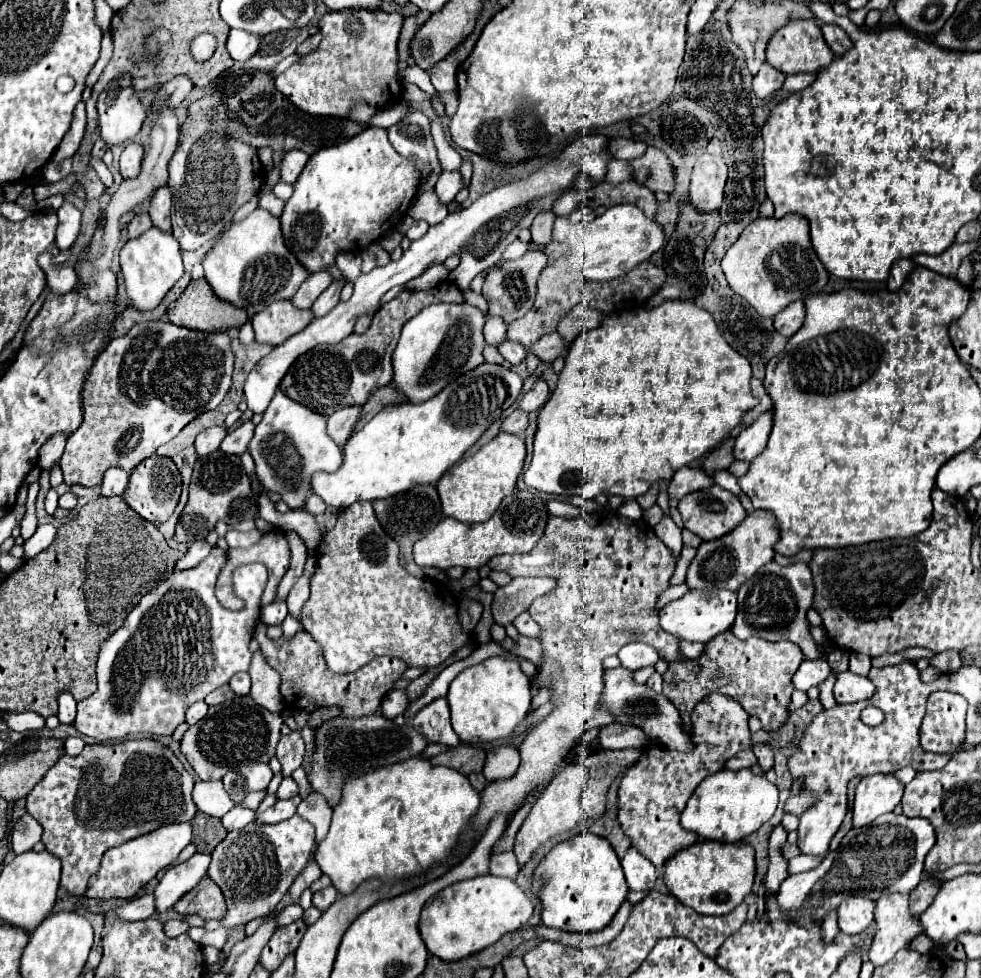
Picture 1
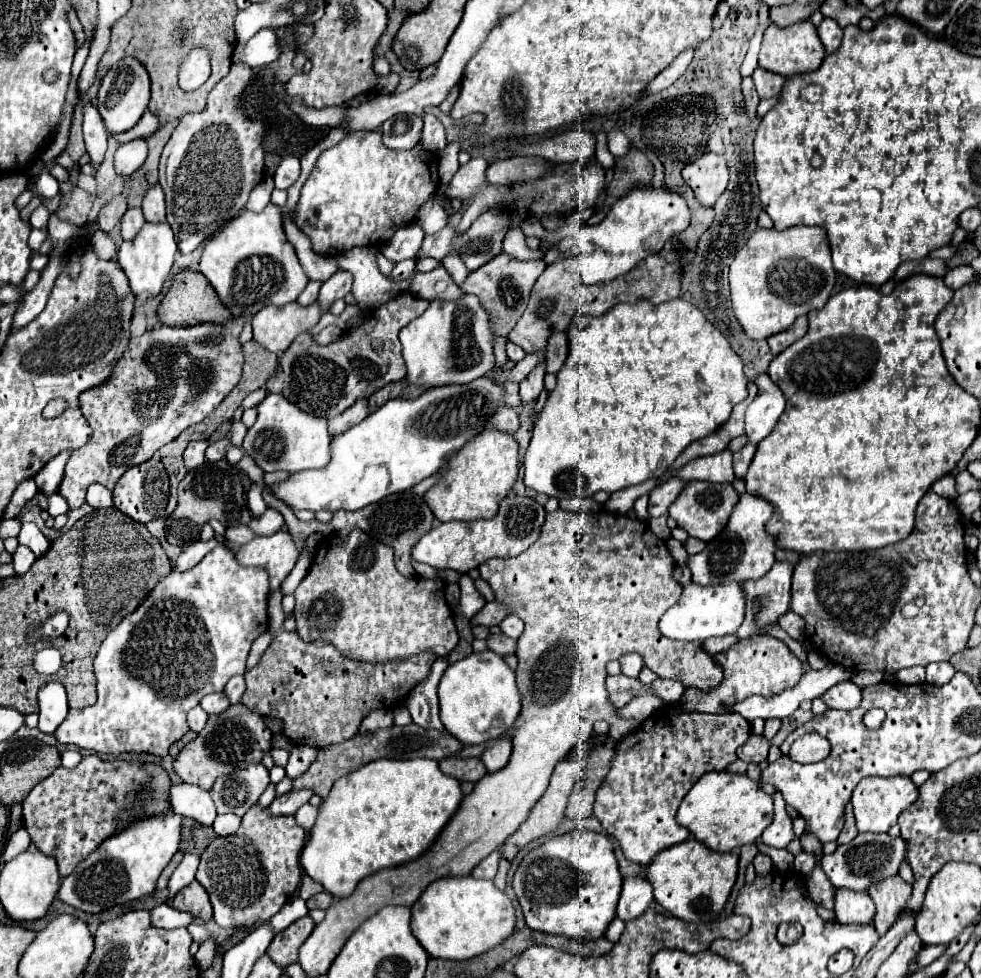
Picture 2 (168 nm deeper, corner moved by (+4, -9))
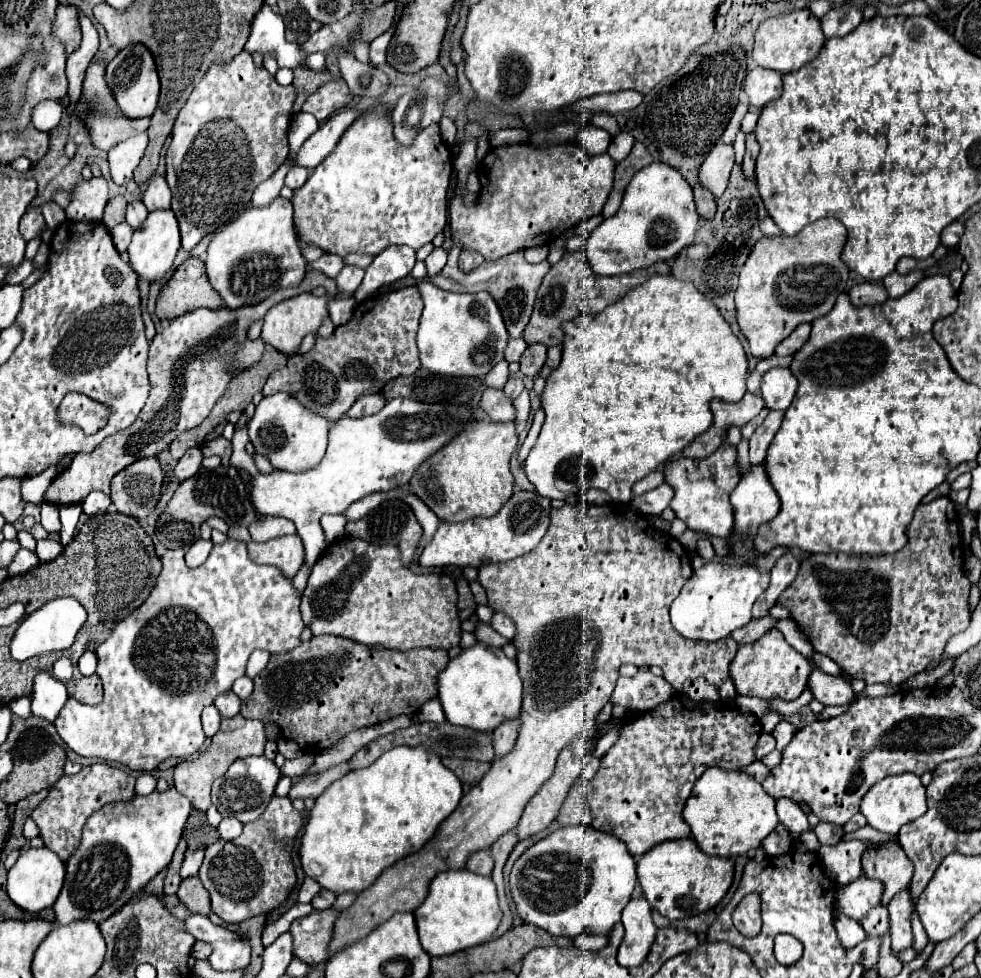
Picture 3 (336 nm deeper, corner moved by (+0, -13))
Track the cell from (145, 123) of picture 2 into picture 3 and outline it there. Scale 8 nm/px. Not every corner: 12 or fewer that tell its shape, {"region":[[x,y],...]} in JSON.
{"region":[[106,55],[90,61],[74,115],[94,147],[146,131],[128,119],[104,79]]}

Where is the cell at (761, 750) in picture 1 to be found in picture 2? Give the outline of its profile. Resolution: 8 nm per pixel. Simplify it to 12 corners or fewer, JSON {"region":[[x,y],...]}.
{"region":[[750,735],[738,759],[762,763],[768,757],[768,739]]}

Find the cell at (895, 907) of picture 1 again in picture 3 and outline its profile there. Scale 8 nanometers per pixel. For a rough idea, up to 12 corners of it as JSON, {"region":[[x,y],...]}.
{"region":[[896,843],[862,855],[864,873],[884,883],[882,903],[910,885],[914,865]]}

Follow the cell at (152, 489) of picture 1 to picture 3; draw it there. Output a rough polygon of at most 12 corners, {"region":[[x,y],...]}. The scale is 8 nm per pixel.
{"region":[[144,457],[114,475],[112,503],[148,517],[164,473]]}

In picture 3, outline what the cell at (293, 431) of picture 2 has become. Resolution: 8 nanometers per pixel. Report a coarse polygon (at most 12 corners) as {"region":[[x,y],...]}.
{"region":[[280,391],[248,423],[276,469],[312,469],[330,421]]}

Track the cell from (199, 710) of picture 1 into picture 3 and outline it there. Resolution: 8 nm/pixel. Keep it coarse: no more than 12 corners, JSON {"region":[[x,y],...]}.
{"region":[[214,705],[202,711],[202,727],[208,737],[218,731],[220,713]]}

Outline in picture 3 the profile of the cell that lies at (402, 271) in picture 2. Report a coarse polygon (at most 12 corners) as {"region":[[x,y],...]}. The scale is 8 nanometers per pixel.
{"region":[[418,283],[422,367],[482,377],[508,331],[488,291]]}

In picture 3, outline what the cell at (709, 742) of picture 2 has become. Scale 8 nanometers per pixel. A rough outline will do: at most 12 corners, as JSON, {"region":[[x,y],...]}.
{"region":[[684,693],[622,725],[584,785],[592,827],[638,857],[690,835],[708,767],[762,723]]}

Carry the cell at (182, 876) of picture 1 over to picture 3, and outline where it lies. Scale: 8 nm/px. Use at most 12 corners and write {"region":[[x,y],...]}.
{"region":[[204,849],[190,853],[180,869],[180,877],[194,877],[204,859]]}

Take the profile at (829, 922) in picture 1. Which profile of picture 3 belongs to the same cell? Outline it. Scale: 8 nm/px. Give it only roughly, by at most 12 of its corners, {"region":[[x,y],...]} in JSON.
{"region":[[778,799],[780,823],[792,835],[812,829],[798,803]]}

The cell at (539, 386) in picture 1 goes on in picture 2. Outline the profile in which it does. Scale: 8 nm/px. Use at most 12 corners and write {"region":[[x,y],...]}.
{"region":[[544,361],[520,383],[522,405],[544,389]]}

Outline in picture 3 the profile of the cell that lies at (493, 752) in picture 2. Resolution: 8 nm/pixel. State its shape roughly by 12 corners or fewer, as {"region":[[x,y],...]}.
{"region":[[520,717],[494,729],[496,757],[504,757],[518,739]]}

